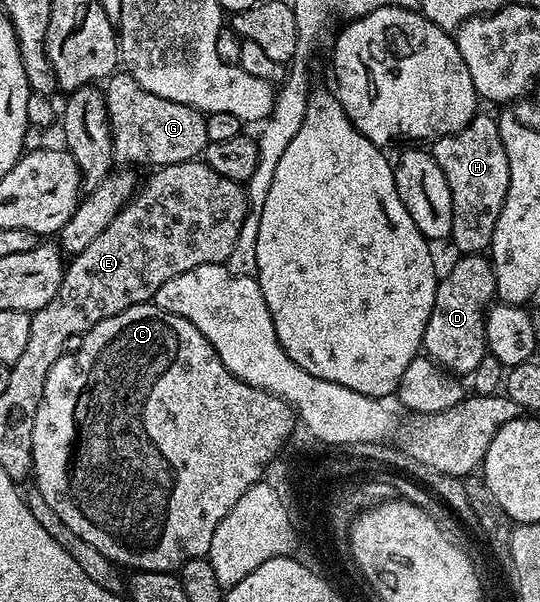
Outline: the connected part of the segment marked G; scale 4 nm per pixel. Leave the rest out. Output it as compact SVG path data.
M125 69L115 70L109 79L105 80L104 90L108 117L110 118L110 132L114 134L114 157L119 164L134 165L139 163L145 169L157 169L186 163L189 159L198 159L206 150L206 115L194 107L177 103L171 99L160 97L158 93L148 93L136 77L132 77Z

